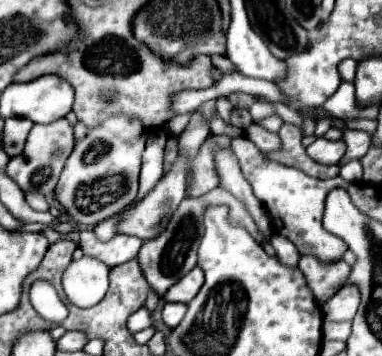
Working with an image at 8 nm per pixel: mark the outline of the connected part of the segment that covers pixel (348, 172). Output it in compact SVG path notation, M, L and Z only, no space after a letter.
M353 159L340 167L340 174L348 182L360 182L363 177L363 167L360 160Z

